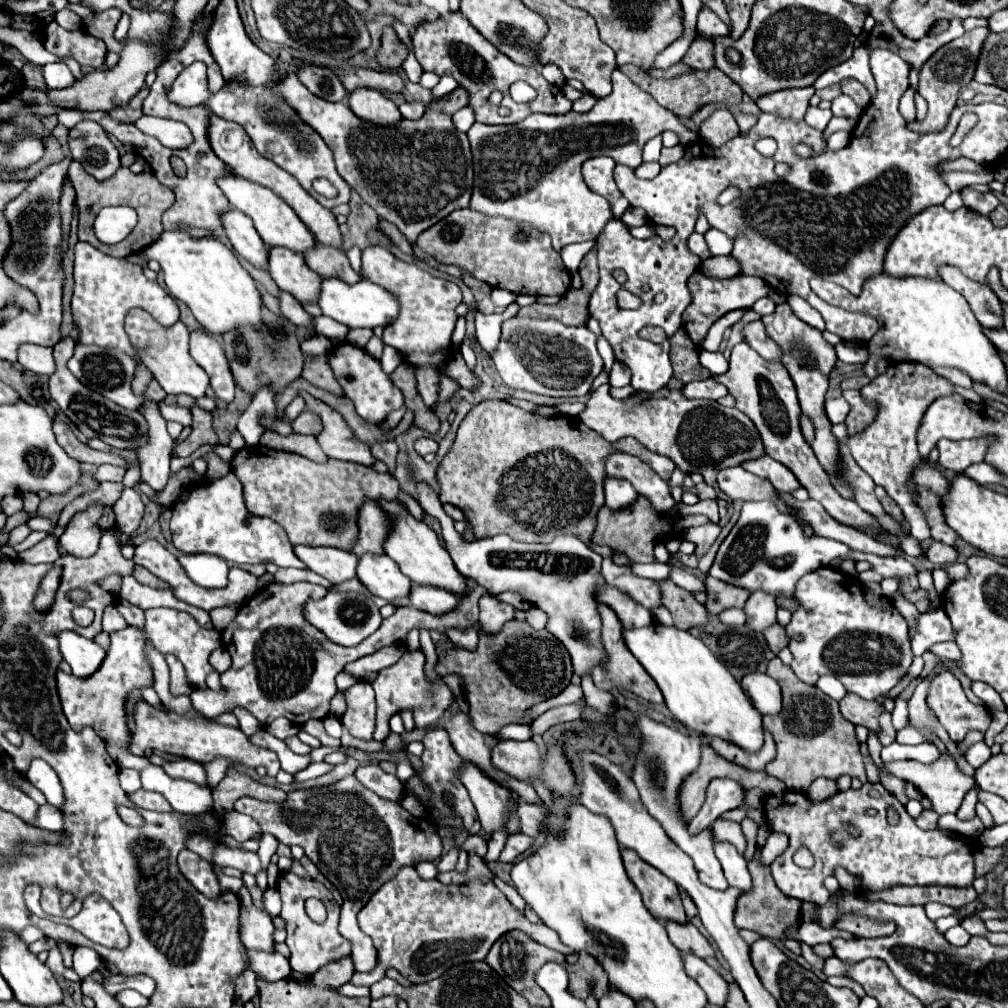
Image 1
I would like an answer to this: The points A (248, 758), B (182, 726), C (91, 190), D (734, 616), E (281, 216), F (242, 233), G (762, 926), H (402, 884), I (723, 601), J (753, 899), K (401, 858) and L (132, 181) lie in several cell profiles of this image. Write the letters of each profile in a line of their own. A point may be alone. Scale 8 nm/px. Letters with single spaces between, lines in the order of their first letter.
A B
C L
D
E
F
G J
H
I
K

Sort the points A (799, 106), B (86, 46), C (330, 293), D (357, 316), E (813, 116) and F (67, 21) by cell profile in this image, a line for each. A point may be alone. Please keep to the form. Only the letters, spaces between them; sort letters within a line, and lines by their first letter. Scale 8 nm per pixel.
A
B
C D
E
F

